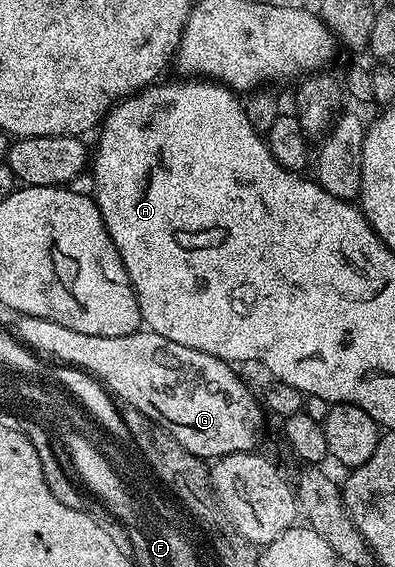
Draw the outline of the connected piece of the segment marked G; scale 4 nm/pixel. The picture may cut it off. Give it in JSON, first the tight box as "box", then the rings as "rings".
{"box":[18,315,264,462],"rings":[[[22,315],[18,317],[18,326],[18,339],[32,352],[94,377],[116,401],[132,404],[145,414],[145,418],[160,424],[174,440],[185,446],[185,450],[189,450],[189,454],[200,456],[205,462],[214,462],[230,452],[253,452],[260,447],[259,431],[263,428],[264,409],[261,404],[259,409],[254,394],[228,361],[205,354],[205,350],[193,350],[193,346],[180,346],[170,338],[161,338],[161,334],[146,330],[124,336],[77,334],[77,330],[69,330],[69,326],[61,326],[58,322]]]}

